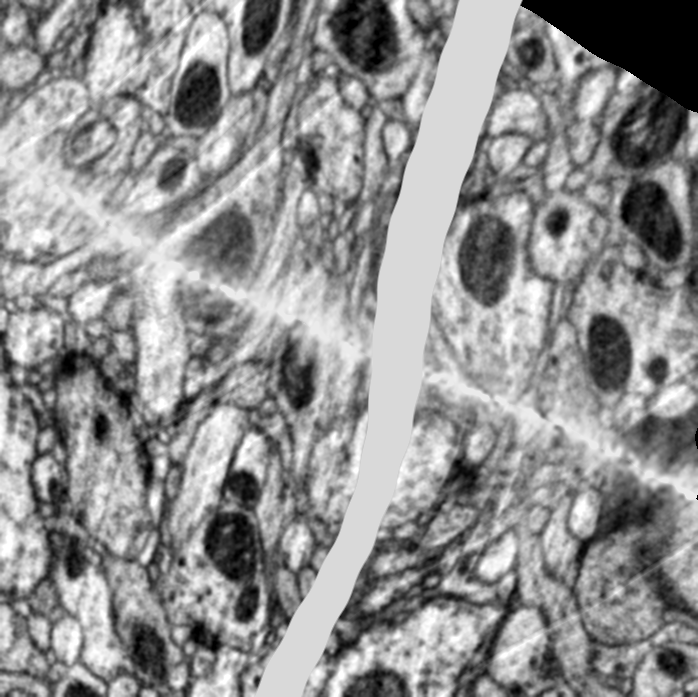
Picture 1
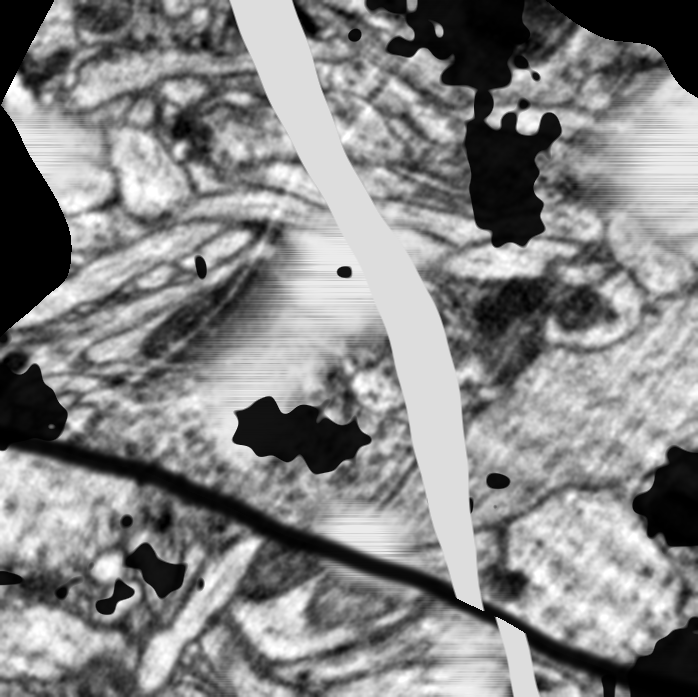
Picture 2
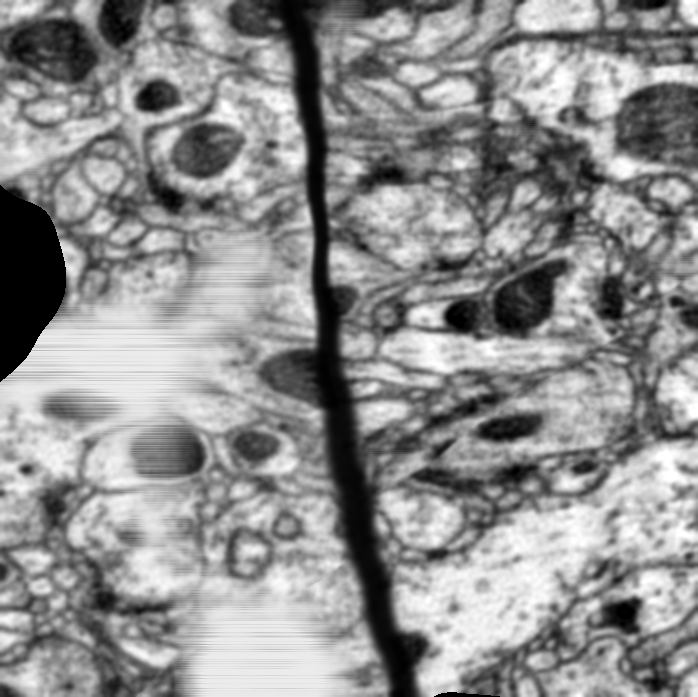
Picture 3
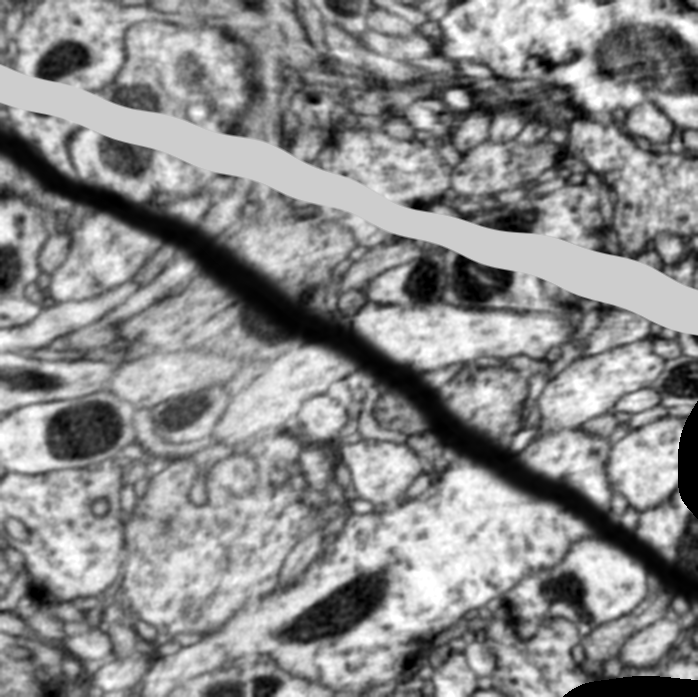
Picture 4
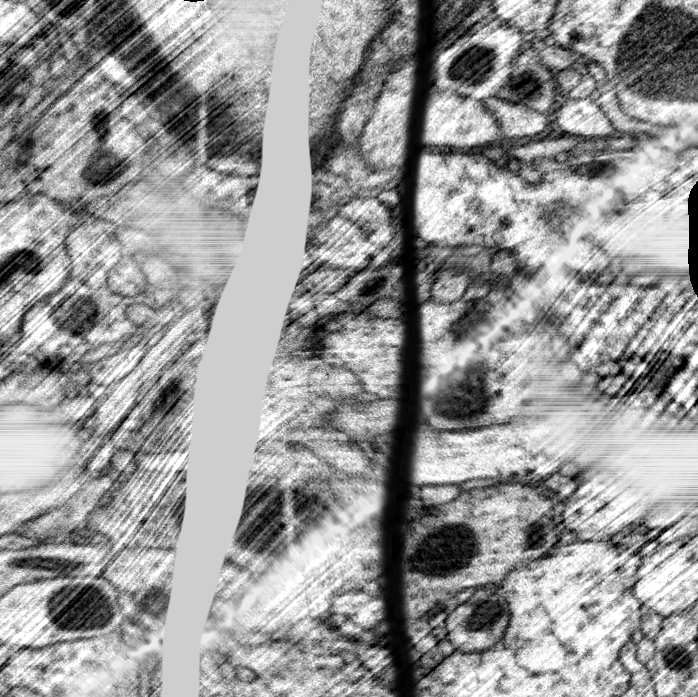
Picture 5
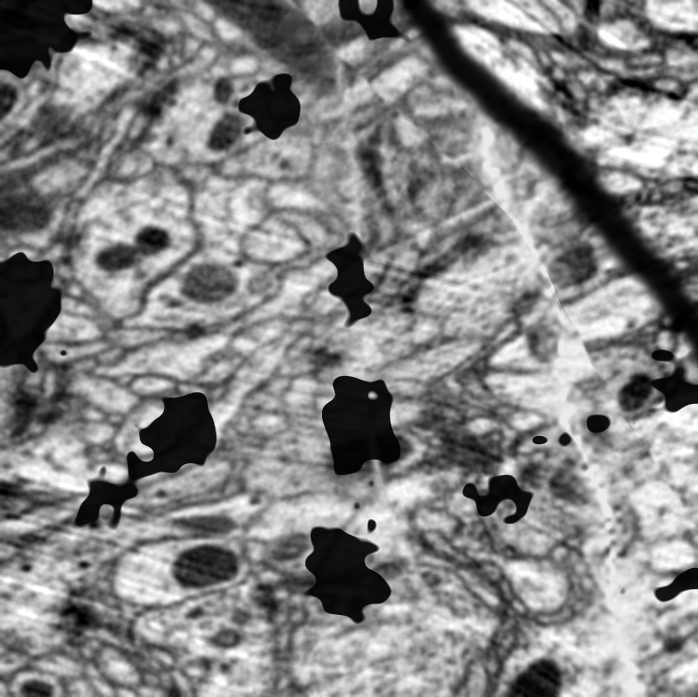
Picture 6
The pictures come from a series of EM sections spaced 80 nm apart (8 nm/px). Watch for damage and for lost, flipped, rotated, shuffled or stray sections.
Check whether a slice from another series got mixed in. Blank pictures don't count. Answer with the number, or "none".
2

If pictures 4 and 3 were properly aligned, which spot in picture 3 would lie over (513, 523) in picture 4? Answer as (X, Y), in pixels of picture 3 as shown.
(574, 565)

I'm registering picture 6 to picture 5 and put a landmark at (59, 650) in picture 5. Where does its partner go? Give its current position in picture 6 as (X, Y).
(186, 606)

